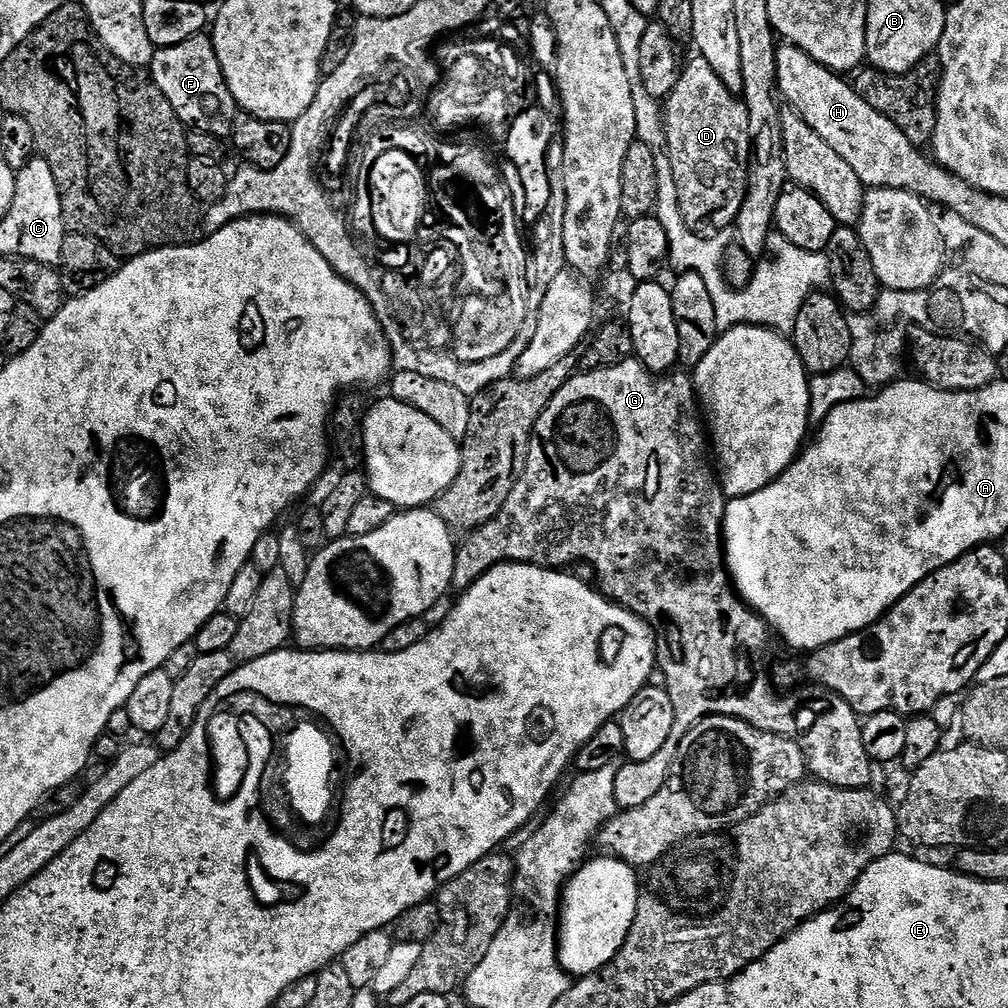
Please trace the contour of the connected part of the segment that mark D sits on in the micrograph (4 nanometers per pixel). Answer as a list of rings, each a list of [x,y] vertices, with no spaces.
[[[696,54],[689,64],[687,61],[683,65],[678,86],[674,86],[668,96],[664,125],[670,166],[674,170],[674,186],[678,190],[678,206],[682,210],[686,226],[690,226],[692,232],[701,234],[720,234],[716,232],[723,228],[731,229],[742,210],[748,189],[748,169],[744,161],[752,150],[748,105],[737,93],[725,86],[718,74],[714,74],[714,66],[710,66],[706,58]]]

